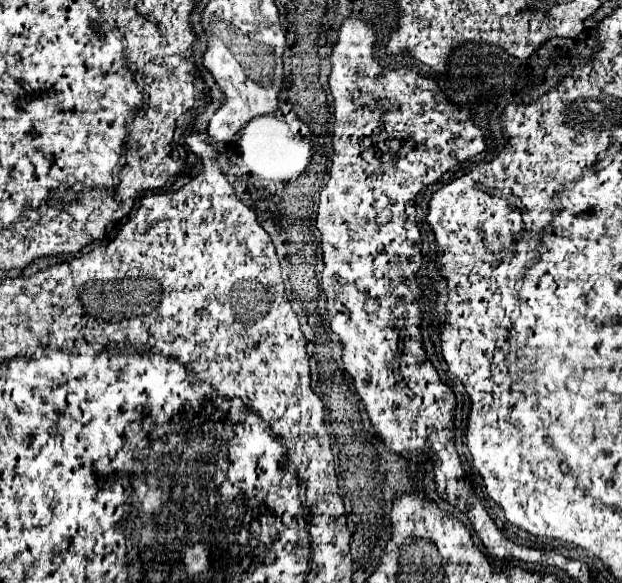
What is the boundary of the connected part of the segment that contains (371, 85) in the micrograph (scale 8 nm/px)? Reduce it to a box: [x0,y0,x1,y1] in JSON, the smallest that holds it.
[316,19,564,567]

